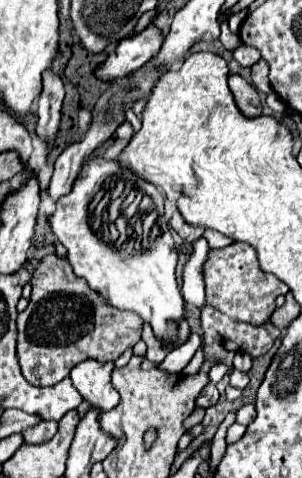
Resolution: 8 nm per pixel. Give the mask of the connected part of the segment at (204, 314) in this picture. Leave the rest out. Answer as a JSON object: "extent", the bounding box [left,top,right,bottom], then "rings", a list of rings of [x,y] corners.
{"extent":[201,304,279,358],"rings":[[[211,304],[201,306],[201,328],[203,328],[203,344],[223,344],[227,350],[247,352],[253,358],[269,352],[273,342],[279,338],[279,328],[271,322],[251,326],[247,322],[237,322],[227,318]]]}

